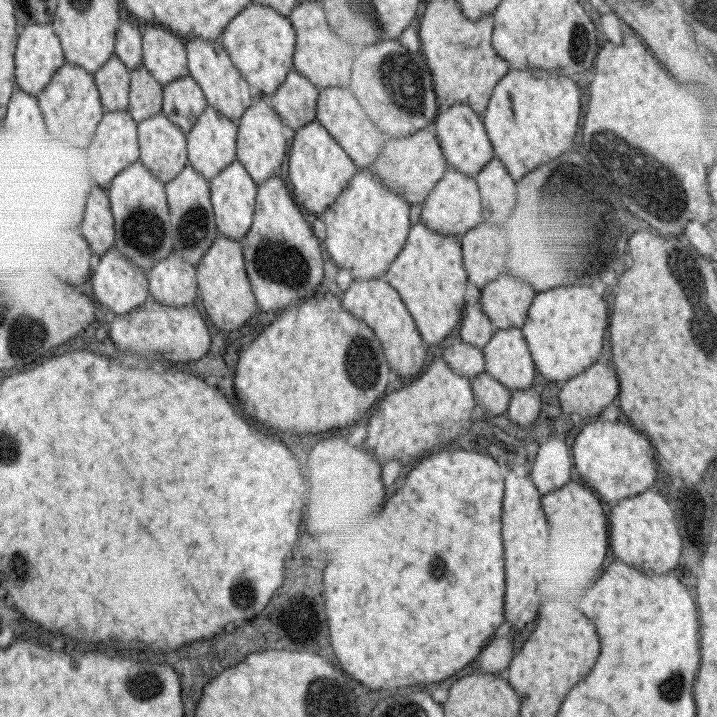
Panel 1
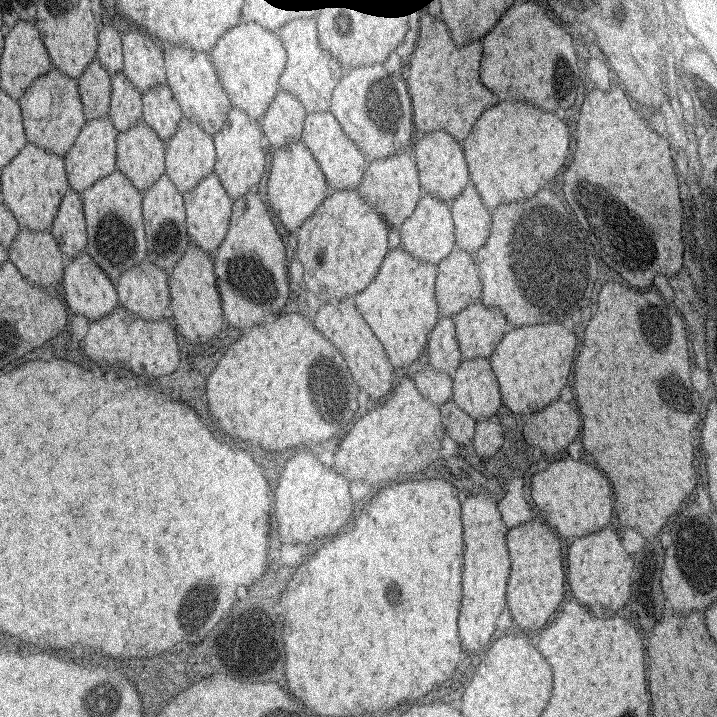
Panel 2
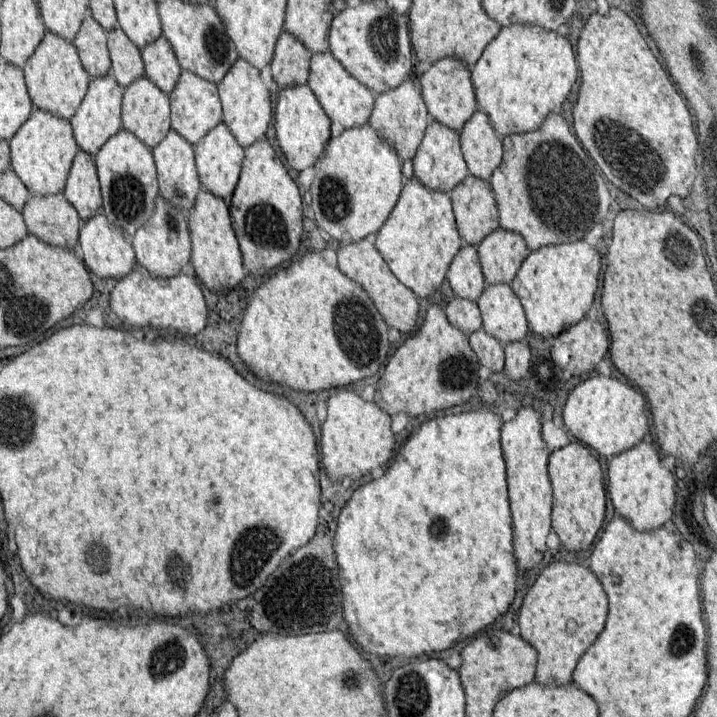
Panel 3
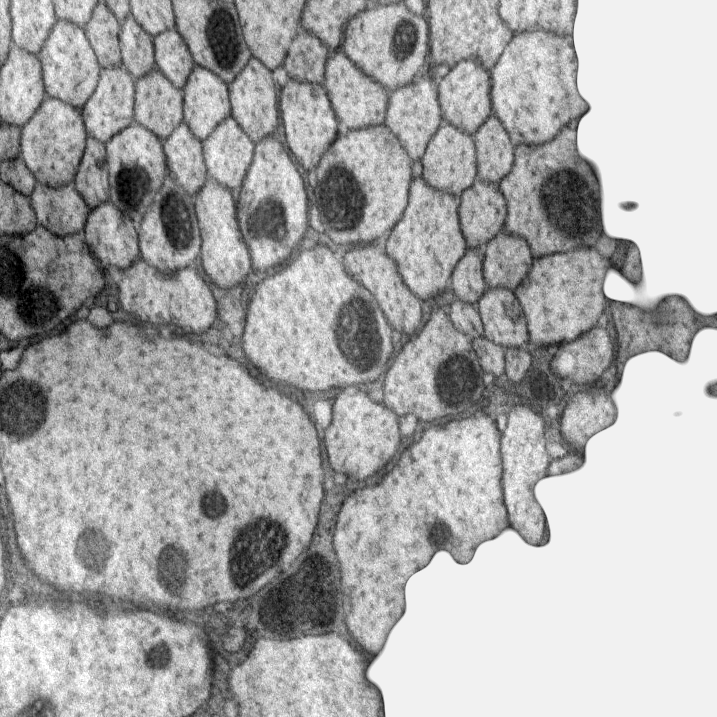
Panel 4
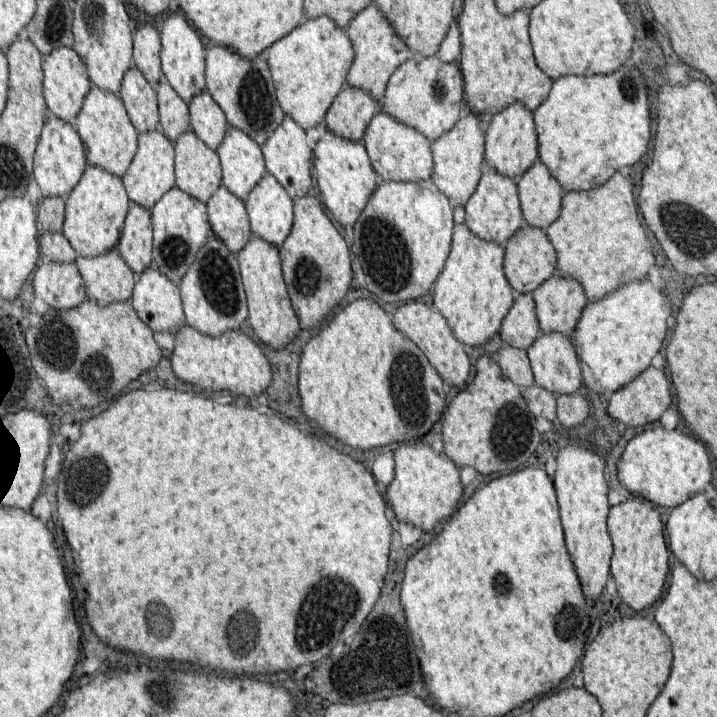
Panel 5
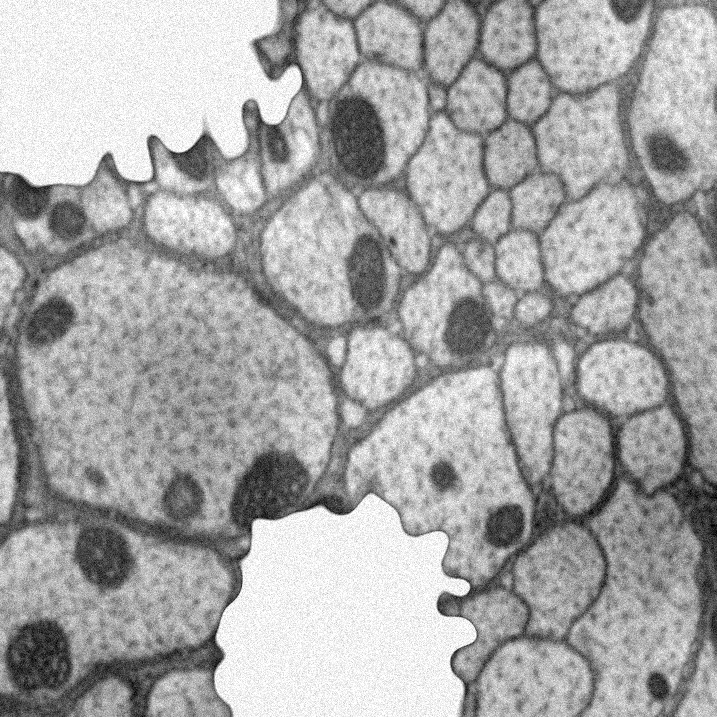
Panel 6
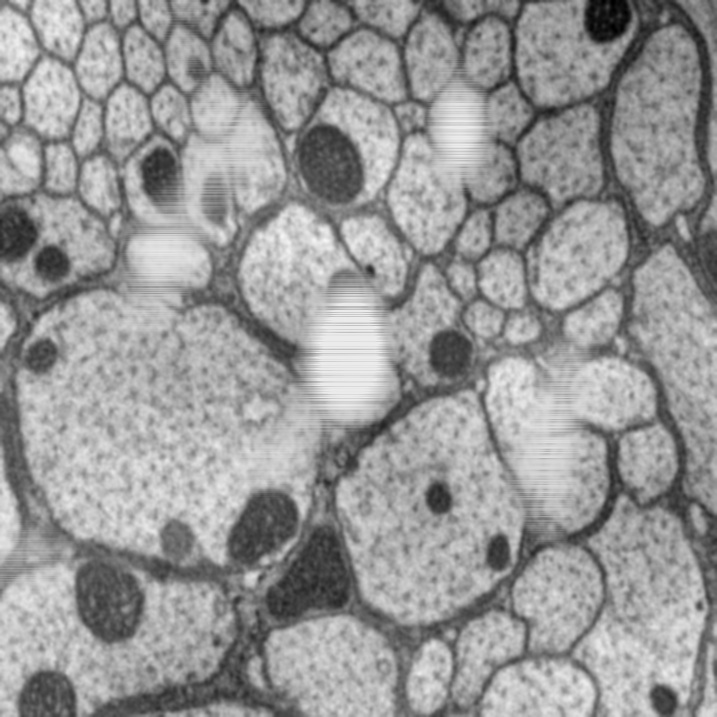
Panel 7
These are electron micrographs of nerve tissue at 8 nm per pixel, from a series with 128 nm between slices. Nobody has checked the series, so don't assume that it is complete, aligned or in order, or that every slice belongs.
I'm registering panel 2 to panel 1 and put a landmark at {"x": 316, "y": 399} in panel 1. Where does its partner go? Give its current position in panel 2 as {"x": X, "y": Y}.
{"x": 280, "y": 431}

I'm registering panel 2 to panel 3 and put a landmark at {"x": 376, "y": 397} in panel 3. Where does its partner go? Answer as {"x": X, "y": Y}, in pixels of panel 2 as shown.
{"x": 342, "y": 447}

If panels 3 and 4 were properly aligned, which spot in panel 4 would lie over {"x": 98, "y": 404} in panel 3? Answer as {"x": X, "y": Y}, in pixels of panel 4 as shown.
{"x": 101, "y": 408}

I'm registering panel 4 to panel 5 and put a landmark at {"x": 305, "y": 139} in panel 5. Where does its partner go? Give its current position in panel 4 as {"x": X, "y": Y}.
{"x": 264, "y": 67}

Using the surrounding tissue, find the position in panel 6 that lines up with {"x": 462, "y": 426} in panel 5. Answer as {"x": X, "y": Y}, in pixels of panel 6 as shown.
{"x": 420, "y": 326}

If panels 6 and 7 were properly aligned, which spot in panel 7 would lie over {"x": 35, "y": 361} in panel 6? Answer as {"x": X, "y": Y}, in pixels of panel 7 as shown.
{"x": 22, "y": 417}

